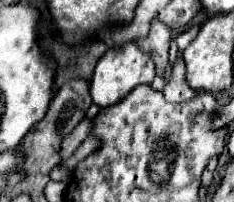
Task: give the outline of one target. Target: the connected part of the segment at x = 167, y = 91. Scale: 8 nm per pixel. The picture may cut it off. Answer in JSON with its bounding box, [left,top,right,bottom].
[163,54,197,102]

